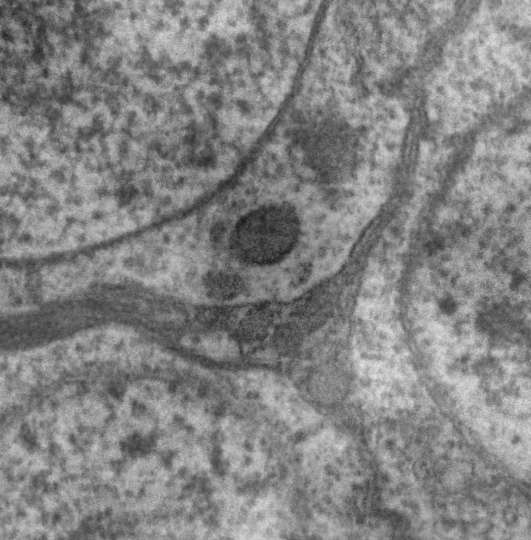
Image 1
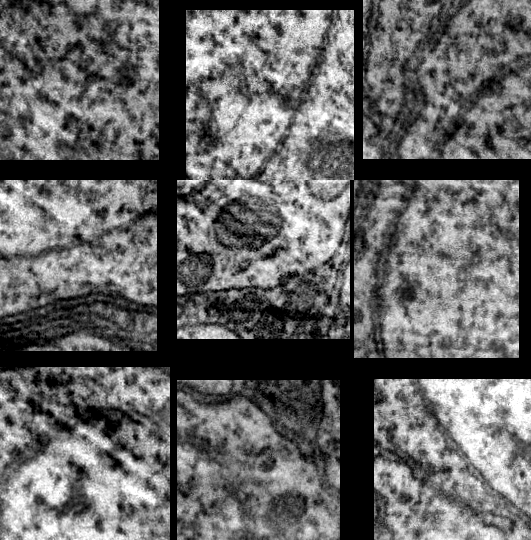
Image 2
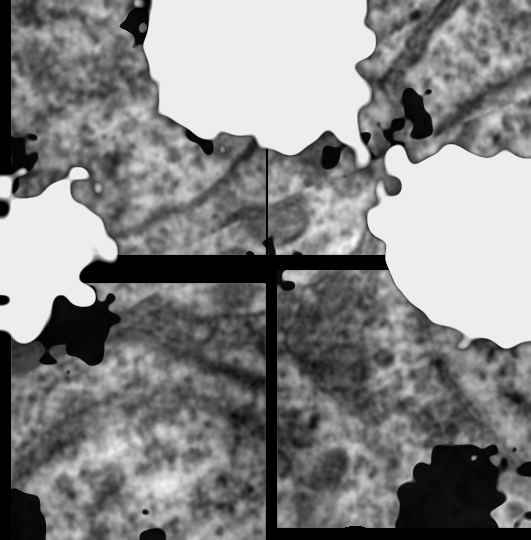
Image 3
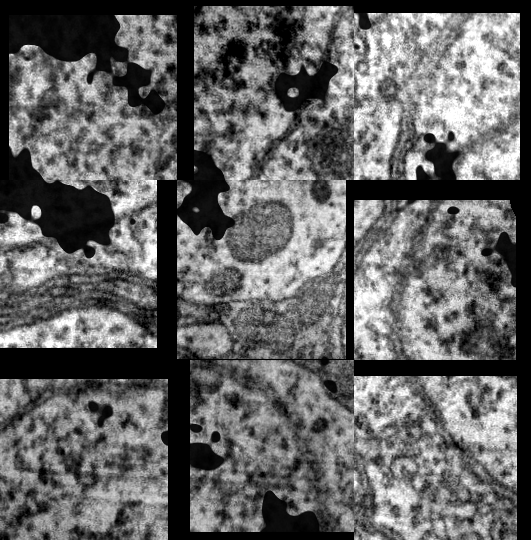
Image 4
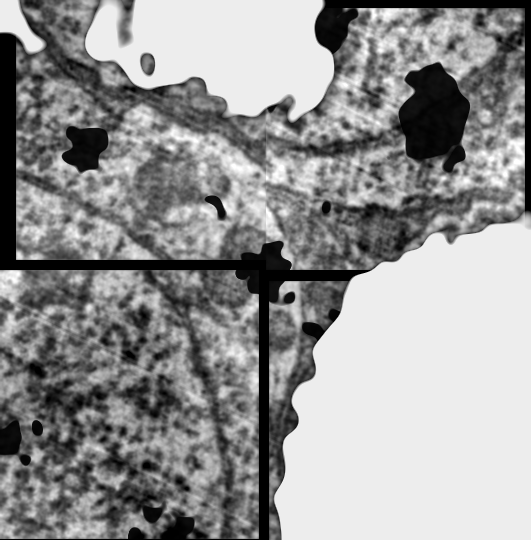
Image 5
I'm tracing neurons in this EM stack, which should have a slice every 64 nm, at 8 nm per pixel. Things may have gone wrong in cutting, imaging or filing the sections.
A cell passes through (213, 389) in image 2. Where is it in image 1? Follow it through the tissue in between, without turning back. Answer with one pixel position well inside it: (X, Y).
(217, 346)

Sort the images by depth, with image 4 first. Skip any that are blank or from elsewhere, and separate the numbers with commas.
4, 1, 5, 3, 2

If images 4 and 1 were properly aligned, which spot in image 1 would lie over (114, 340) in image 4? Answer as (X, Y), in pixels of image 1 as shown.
(135, 353)

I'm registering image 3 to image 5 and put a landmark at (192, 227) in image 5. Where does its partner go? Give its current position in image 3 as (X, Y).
(277, 171)

